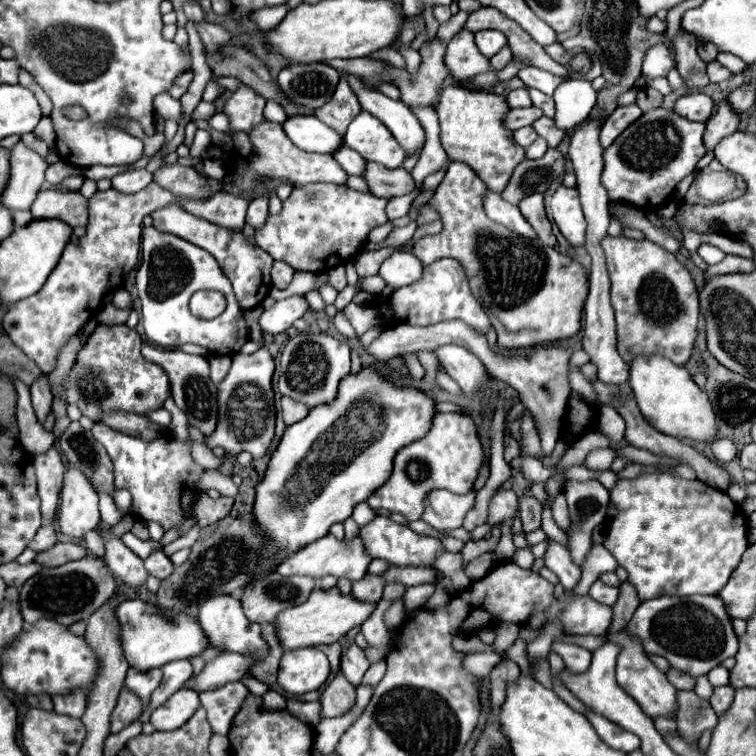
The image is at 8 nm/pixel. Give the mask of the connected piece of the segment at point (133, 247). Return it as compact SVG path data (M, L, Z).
M152 181L146 189L134 195L118 193L116 189L98 191L90 199L88 231L78 243L68 243L56 269L46 279L44 287L18 303L4 315L4 331L8 337L42 369L50 375L56 369L60 349L82 331L82 327L104 307L104 297L124 285L124 277L136 267L140 253L142 219L168 205L172 193Z

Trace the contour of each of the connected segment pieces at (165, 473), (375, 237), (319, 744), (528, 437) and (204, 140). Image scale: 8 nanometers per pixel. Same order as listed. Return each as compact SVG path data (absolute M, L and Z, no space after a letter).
M94 423L92 435L100 441L112 463L114 463L114 487L126 489L132 495L132 509L142 521L156 521L164 531L182 529L186 519L194 519L194 501L200 493L200 475L206 471L192 459L190 443L164 433L152 441L132 437L114 429L108 429L104 423Z
M386 223L386 225L382 225L382 227L376 227L376 229L368 235L368 241L382 243L382 241L388 237L388 233L390 233L392 229L394 229L394 227L392 227L392 223Z
M360 685L356 689L356 703L354 703L354 707L348 713L340 715L340 717L332 717L332 719L320 721L320 725L314 729L314 733L316 733L316 737L314 737L314 749L318 749L324 755L330 755L336 749L340 737L364 713L370 697L372 697L372 689Z
M526 410L522 416L520 425L521 433L521 444L523 451L528 455L541 459L544 455L542 454L542 448L538 434L535 430L535 424L531 413Z
M198 129L196 131L196 137L194 137L194 145L190 147L190 155L192 155L194 159L200 159L200 153L206 149L208 141L212 141L212 139L210 139L210 131Z

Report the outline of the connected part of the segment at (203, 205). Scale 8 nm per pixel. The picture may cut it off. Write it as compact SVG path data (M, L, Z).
M218 191L210 199L204 199L204 201L188 199L182 205L186 211L190 211L198 217L216 221L216 225L224 225L228 229L242 229L248 203L250 203L250 199L246 199L242 195Z

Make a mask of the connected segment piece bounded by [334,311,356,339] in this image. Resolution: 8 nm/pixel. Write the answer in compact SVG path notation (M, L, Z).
M338 311L338 315L334 317L334 325L336 325L338 333L340 333L344 339L356 339L356 333L354 333L352 325L342 317L342 313L340 313L340 311Z

